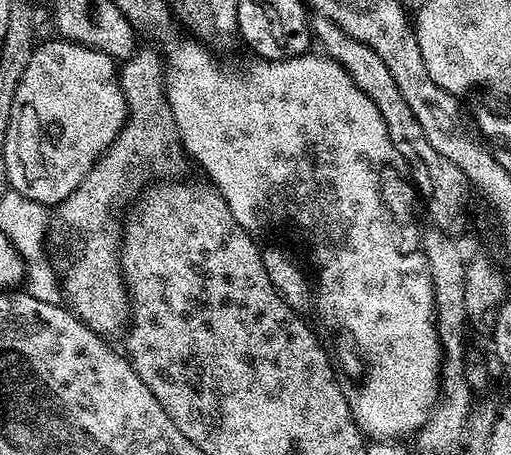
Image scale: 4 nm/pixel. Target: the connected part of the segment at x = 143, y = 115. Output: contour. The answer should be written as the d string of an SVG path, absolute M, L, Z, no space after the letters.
M140 47L130 58L122 61L119 68L119 79L117 83L121 86L121 90L125 94L125 102L127 103L127 120L123 123L123 129L117 134L117 138L113 143L109 145L106 152L100 156L99 161L93 165L89 170L89 174L85 174L85 178L81 182L81 186L77 186L77 190L73 190L73 194L69 194L69 198L62 200L57 206L57 212L59 212L59 224L68 232L69 235L75 236L75 240L79 243L79 256L75 256L67 264L67 269L62 269L61 272L61 287L63 290L63 299L66 307L70 308L75 313L75 317L80 320L85 326L89 326L89 330L93 330L97 335L104 338L112 338L126 329L131 319L131 297L127 294L127 287L123 281L123 271L121 270L121 262L119 261L119 247L123 241L123 222L121 217L124 215L125 207L130 205L132 201L136 199L142 193L143 189L148 187L152 182L162 182L170 180L172 178L179 178L184 175L183 172L189 165L189 157L186 152L183 151L183 143L179 140L179 131L177 130L177 122L173 120L173 110L169 108L169 102L167 101L167 82L163 79L163 69L165 67L163 63L162 55L154 47L143 48Z

